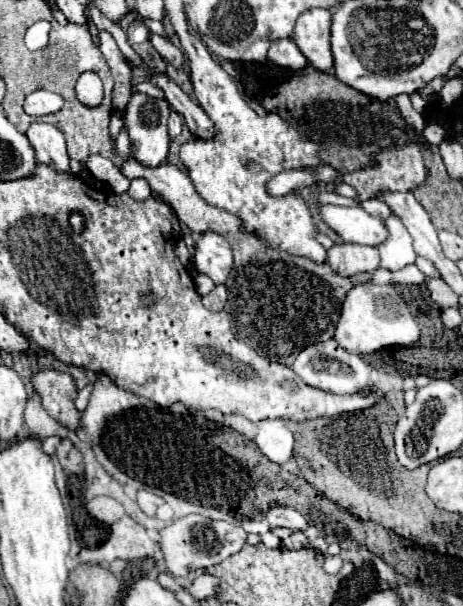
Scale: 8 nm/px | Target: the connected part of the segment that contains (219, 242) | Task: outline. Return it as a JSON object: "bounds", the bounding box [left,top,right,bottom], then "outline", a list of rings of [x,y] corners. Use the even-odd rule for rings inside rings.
{"bounds":[196,232,232,284],"outline":[[[204,232],[196,244],[196,270],[210,276],[214,284],[224,284],[232,270],[232,248],[220,234]]]}

